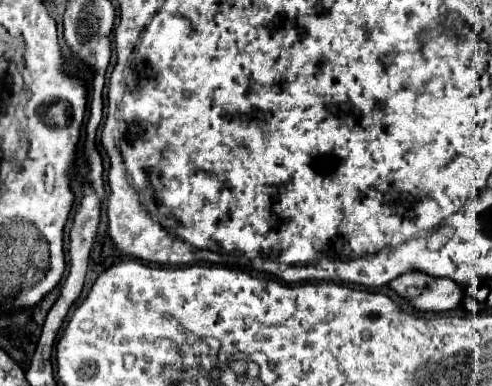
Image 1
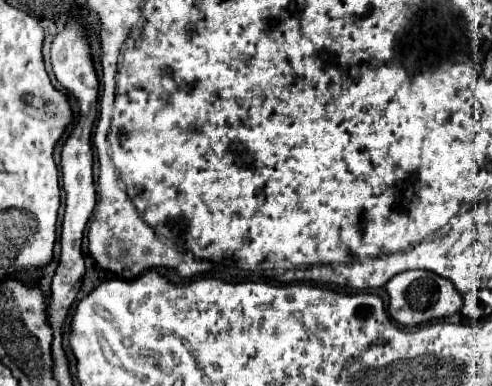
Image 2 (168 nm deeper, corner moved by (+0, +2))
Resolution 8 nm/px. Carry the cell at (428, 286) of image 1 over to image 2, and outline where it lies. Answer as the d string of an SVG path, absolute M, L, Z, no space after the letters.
M403 271L395 275L385 287L389 293L389 313L401 325L417 325L429 319L451 317L463 305L463 297L455 285L433 271Z

